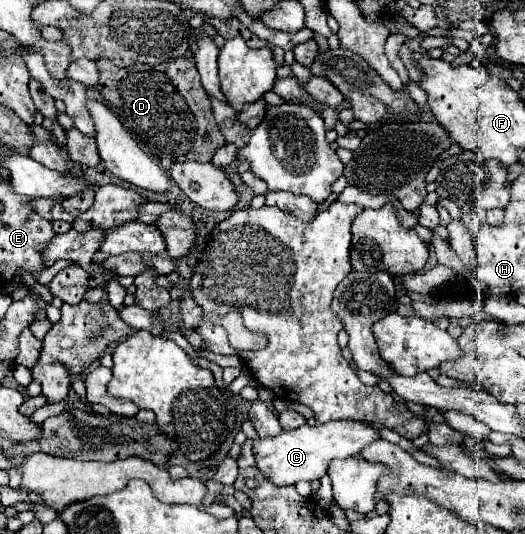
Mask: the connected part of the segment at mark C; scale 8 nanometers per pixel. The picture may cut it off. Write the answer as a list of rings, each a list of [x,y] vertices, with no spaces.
[[[327,422],[317,426],[301,426],[279,436],[259,438],[253,442],[253,452],[259,470],[277,486],[295,484],[299,480],[319,480],[327,474],[327,466],[335,458],[349,458],[359,454],[367,444],[379,440],[379,432],[363,422]]]

